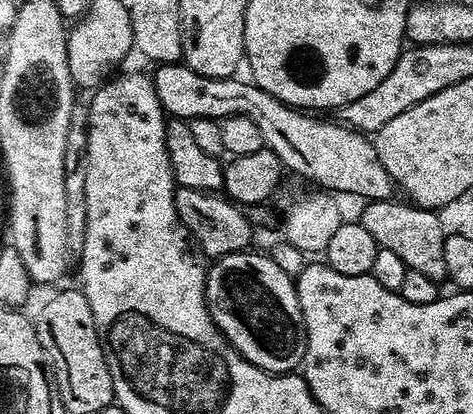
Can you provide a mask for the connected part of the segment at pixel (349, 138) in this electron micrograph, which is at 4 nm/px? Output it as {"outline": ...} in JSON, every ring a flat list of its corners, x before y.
{"outline":[[161,64,156,67,157,71,152,71,151,77,153,83,155,84,155,90,161,101,161,106,164,108,166,115,172,116,174,118,184,118,186,120,190,118,216,118,218,120,223,118,231,118,234,114,243,116,247,120,251,120,251,124,255,124,255,128,259,128,259,132,263,132,263,140,265,141,265,146,271,151,275,152,275,156,279,156,282,167,286,171,289,170,293,174,298,174,301,178,306,178,309,182,314,182,314,187,320,188,325,192,336,192,338,195,341,194,358,194,361,200,368,200,370,202,388,202,394,197,393,190,395,191,395,183,393,178,387,172,387,168,383,168,383,164,379,160,377,155,377,147,366,135,362,134,360,130,352,130,349,126,345,126,341,122,336,120,330,120,328,122,328,117,318,116,313,112,306,112,300,108,294,108,288,106,286,102,280,102,275,96,271,96,267,92,263,92,263,88,259,88,252,82,252,80,246,80,245,82,241,79,241,76,234,76,231,78,208,78,207,76,199,76,199,72,195,72,190,66,184,64]]}

